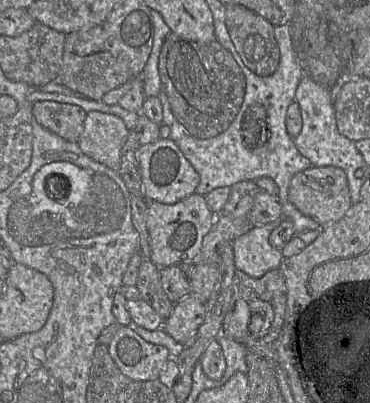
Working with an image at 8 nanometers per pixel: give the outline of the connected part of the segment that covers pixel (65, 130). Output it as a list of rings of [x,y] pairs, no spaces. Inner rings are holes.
[[[55,101],[33,103],[34,119],[45,129],[70,142],[77,142],[84,130],[87,116],[79,106]]]

